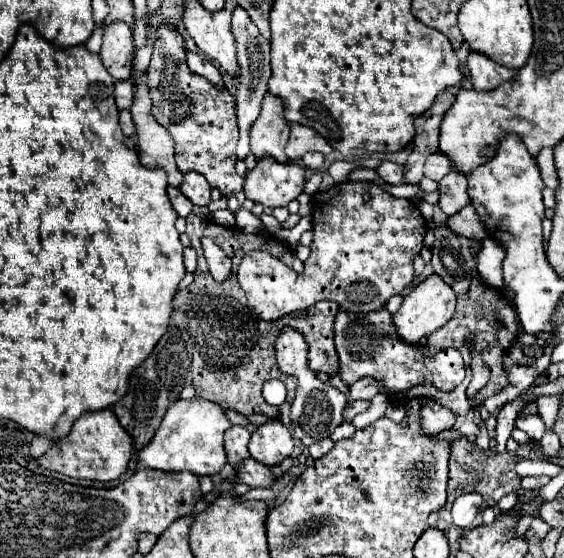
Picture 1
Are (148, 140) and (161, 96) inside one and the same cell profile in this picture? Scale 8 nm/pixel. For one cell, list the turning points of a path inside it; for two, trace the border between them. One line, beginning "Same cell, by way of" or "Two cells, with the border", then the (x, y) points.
Two cells, with the border (146, 74), (146, 86), (152, 101), (151, 113), (155, 121), (171, 134), (174, 141), (174, 158), (179, 171), (184, 174)

